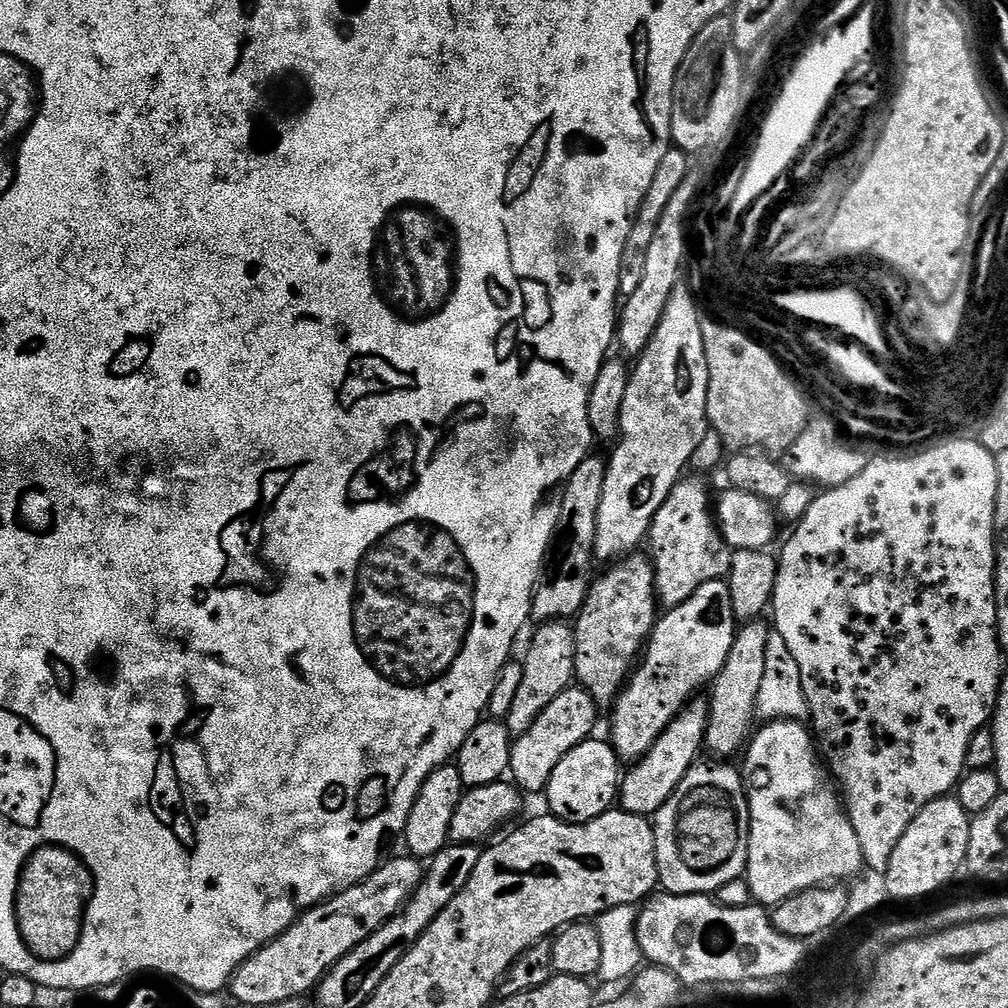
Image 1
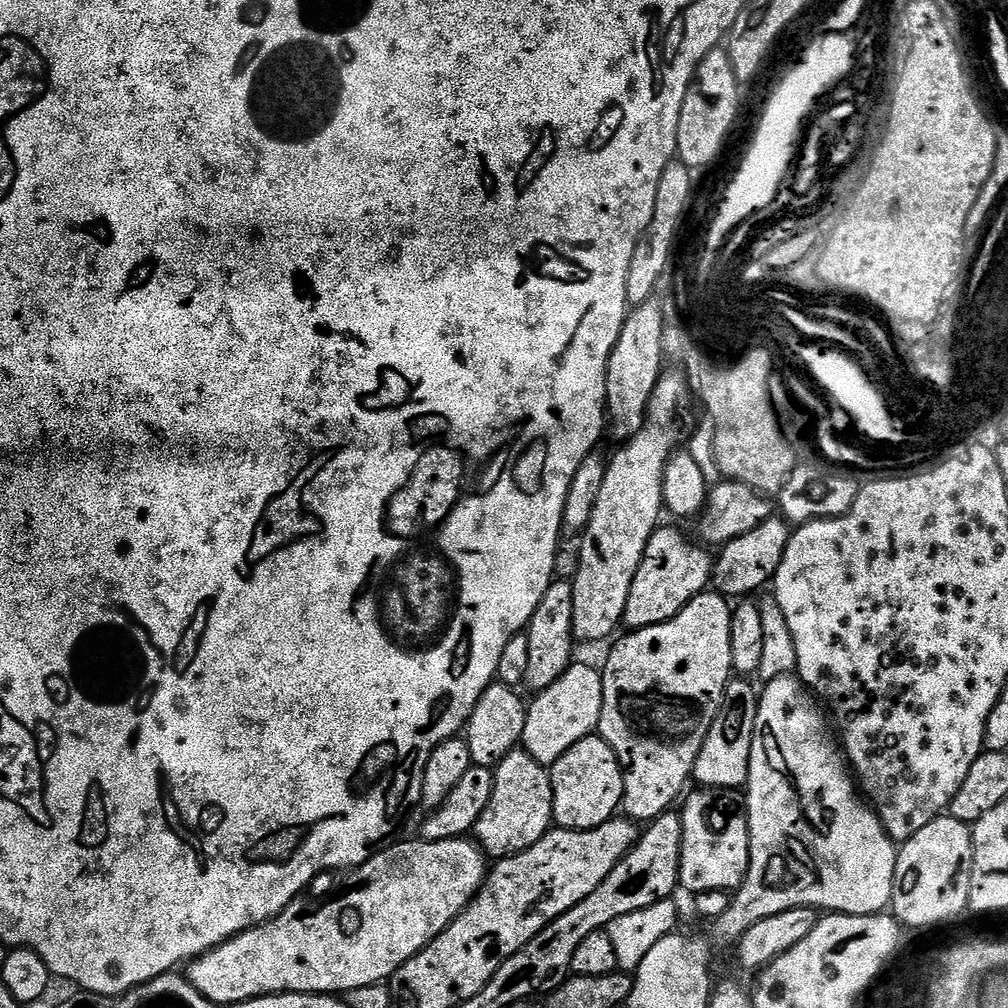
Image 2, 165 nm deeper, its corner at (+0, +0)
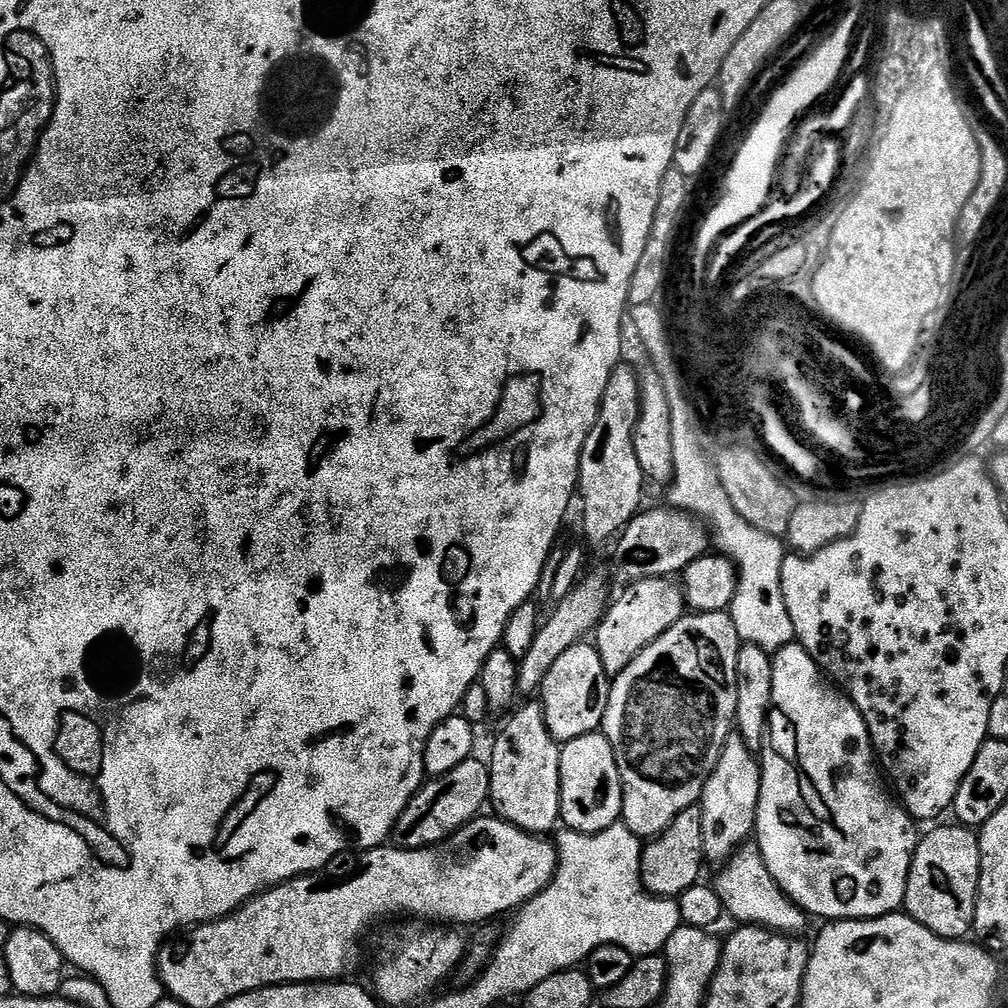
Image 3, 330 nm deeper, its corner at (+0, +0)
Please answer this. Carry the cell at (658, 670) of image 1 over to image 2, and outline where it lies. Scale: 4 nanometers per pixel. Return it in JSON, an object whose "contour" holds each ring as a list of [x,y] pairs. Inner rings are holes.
{"contour":[[[705,590],[700,595],[695,596],[692,601],[680,611],[675,618],[667,620],[661,624],[655,624],[650,628],[640,628],[631,631],[625,640],[617,639],[616,645],[612,648],[612,653],[608,656],[608,661],[602,667],[604,678],[604,701],[602,702],[602,714],[600,715],[600,727],[598,735],[600,739],[607,742],[616,752],[616,757],[620,760],[620,769],[624,771],[624,803],[622,812],[627,819],[633,822],[651,822],[659,816],[665,815],[668,808],[676,799],[679,801],[685,795],[684,787],[688,784],[688,779],[693,779],[696,771],[696,759],[704,745],[704,739],[710,734],[710,726],[720,713],[720,707],[724,704],[724,691],[729,680],[733,679],[734,669],[732,666],[732,655],[730,654],[730,626],[732,625],[733,605],[725,597],[715,590]]]}

